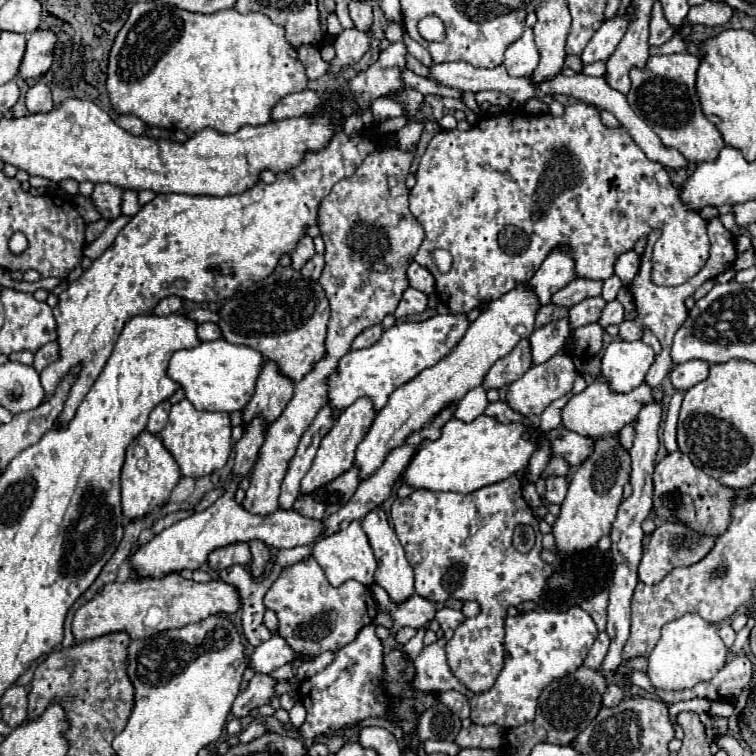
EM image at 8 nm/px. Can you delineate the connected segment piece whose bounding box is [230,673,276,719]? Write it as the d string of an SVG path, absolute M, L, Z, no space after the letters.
M256 673L248 687L244 691L240 691L240 695L236 697L230 713L238 719L246 717L254 707L262 707L264 703L270 703L270 697L274 695L274 679L262 673Z

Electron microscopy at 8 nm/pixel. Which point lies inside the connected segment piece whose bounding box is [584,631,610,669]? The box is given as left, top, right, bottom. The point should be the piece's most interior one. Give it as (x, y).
(600, 648)

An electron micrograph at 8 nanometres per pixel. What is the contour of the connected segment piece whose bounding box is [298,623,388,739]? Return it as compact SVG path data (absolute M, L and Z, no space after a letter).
M372 623L366 625L354 643L336 651L334 661L326 669L300 683L298 697L308 711L302 737L312 739L318 733L332 733L364 717L388 717L388 701L382 691L382 643L374 635L374 629Z

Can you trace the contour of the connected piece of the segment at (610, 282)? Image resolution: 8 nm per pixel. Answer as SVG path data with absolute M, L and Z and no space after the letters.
M612 275L610 279L606 279L606 281L604 281L604 291L602 291L602 297L604 297L606 301L616 299L616 293L618 293L618 289L620 289L620 287L622 287L620 277L618 277L618 275Z

